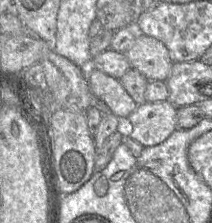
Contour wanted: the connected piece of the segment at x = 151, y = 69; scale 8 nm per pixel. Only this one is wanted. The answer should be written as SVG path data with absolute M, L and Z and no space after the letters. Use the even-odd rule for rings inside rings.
M143 33L137 34L133 46L125 53L125 55L128 58L131 68L138 70L149 81L166 81L171 72L172 65L174 64L167 47L160 40Z

